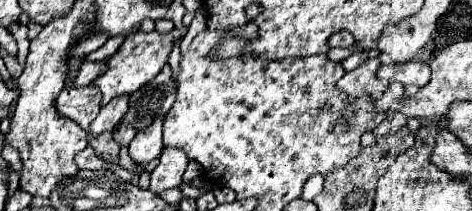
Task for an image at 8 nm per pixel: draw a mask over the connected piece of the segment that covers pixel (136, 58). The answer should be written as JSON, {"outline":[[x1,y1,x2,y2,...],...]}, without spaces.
{"outline":[[173,28,167,34,159,34,159,32,135,32,131,36,127,36,127,40,123,42,123,46,109,58,109,68,103,76,99,76,93,84,101,88,103,92,103,100,101,104,107,104,111,98,117,98,121,94,133,94,135,90,139,90,141,86,145,86,149,80,153,80,161,68,167,64,171,48,175,42,179,42,185,34,177,28]]}

